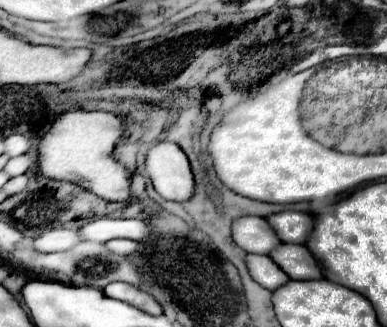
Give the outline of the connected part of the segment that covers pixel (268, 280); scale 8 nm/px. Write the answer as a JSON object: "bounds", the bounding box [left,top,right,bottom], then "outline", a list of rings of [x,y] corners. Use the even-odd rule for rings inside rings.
{"bounds":[246,255,290,291],"outline":[[[246,255],[246,265],[250,271],[250,277],[262,287],[266,287],[268,291],[274,291],[282,283],[290,281],[286,273],[280,267],[276,267],[268,255]]]}

